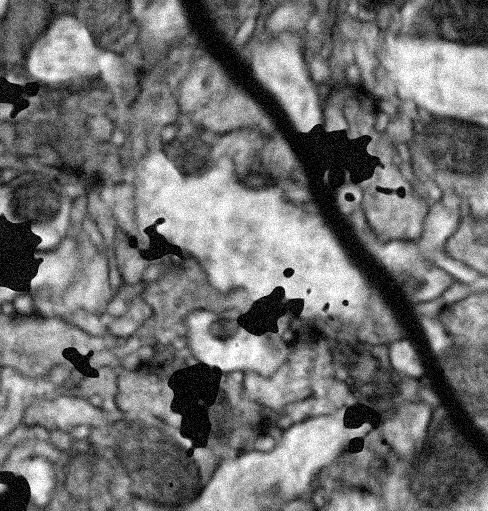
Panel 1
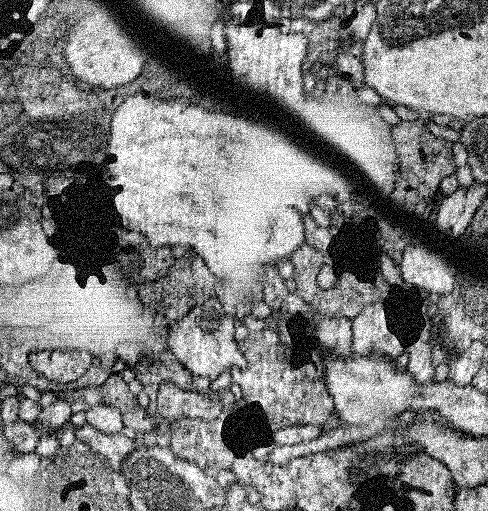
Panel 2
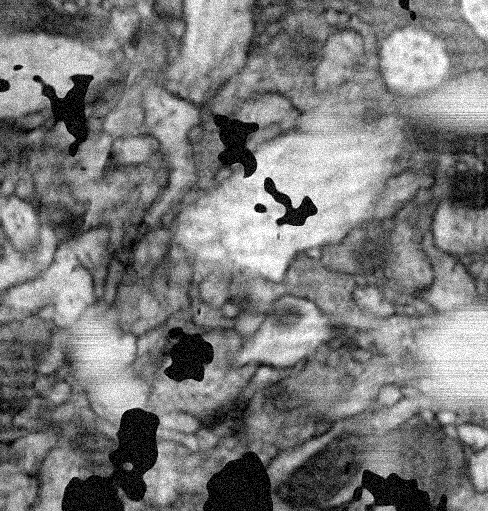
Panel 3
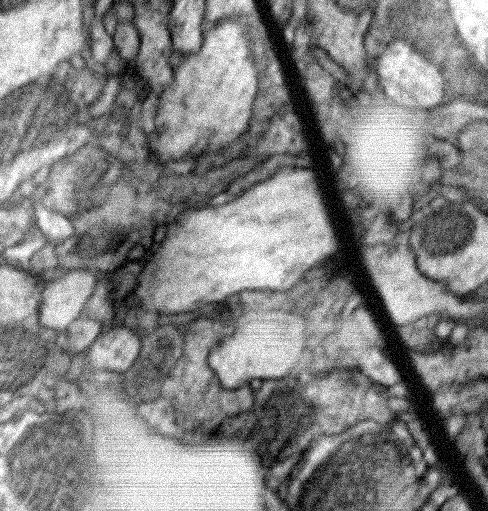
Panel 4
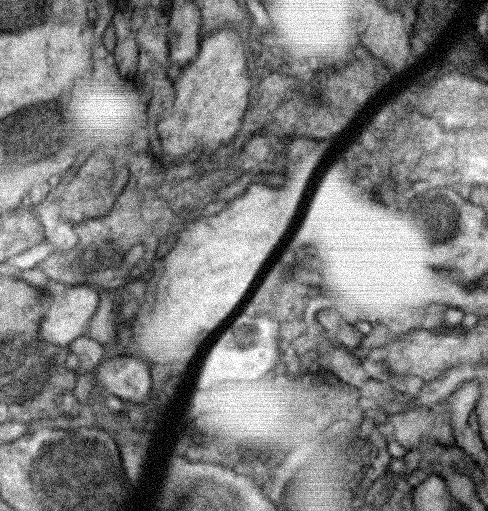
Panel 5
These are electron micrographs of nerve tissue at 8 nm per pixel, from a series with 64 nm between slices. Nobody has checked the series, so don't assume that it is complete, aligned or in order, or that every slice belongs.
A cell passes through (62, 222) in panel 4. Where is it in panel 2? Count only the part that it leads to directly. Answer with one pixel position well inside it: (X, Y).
(454, 216)

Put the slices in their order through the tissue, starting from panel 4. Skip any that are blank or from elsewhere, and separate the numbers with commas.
4, 5, 1, 3, 2

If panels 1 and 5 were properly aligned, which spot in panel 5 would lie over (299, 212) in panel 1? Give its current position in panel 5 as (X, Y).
(233, 209)

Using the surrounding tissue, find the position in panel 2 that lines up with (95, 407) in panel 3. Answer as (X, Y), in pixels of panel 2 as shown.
(397, 407)

